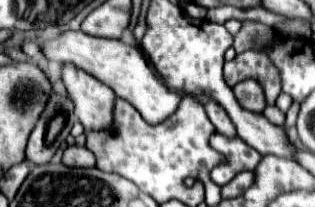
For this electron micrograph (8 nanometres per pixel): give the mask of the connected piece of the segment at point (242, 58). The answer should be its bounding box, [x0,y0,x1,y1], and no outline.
[224,51,282,105]

